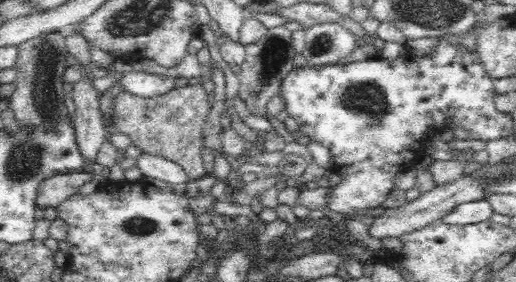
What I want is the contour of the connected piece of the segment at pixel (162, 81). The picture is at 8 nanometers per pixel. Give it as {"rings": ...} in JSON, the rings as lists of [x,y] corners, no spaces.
{"rings":[[[129,71],[121,77],[125,91],[136,96],[152,98],[175,89],[175,77],[147,71]]]}

